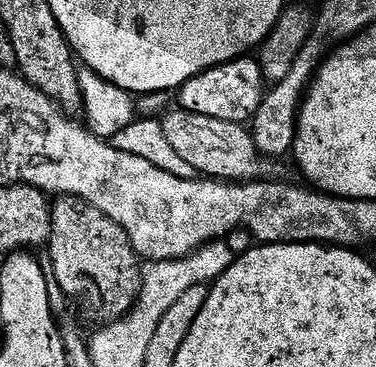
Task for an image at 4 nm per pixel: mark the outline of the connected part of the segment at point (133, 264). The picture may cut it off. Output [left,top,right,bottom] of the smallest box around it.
[46,196,141,326]

